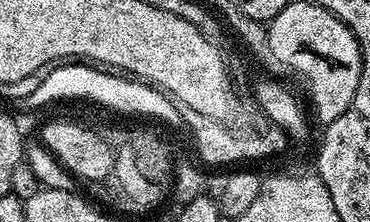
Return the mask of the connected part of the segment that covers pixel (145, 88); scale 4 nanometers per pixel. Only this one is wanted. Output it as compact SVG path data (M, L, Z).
M77 63L74 66L62 66L56 69L34 91L33 95L23 98L22 103L30 109L36 109L48 103L64 99L84 99L98 103L118 113L154 117L161 119L162 122L172 127L176 127L181 123L183 115L177 102L157 86L88 63Z

